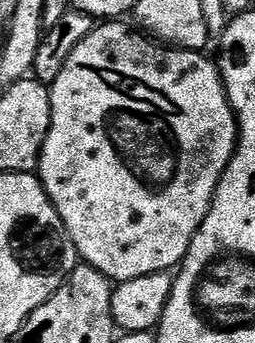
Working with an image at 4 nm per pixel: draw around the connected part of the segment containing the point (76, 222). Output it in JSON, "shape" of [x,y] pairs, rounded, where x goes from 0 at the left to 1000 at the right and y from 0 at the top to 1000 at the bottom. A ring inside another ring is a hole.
{"shape":[[[443,55],[369,79],[357,102],[341,102],[341,114],[325,114],[325,125],[310,125],[310,137],[278,149],[278,172],[263,172],[263,184],[247,184],[247,207],[231,207],[231,230],[216,230],[192,251],[200,359],[161,431],[153,472],[153,513],[169,545],[216,615],[231,615],[247,662],[263,662],[263,685],[302,723],[306,752],[329,770],[373,778],[373,790],[447,825],[561,813],[561,802],[596,796],[655,796],[706,776],[749,720],[749,697],[765,697],[796,638],[812,638],[812,615],[835,589],[859,522],[875,499],[890,499],[914,443],[929,434],[929,338],[914,332],[855,181],[839,169],[831,178],[804,166],[800,152],[635,137],[588,117],[565,93],[533,82],[502,85],[475,70],[490,67]]]}

